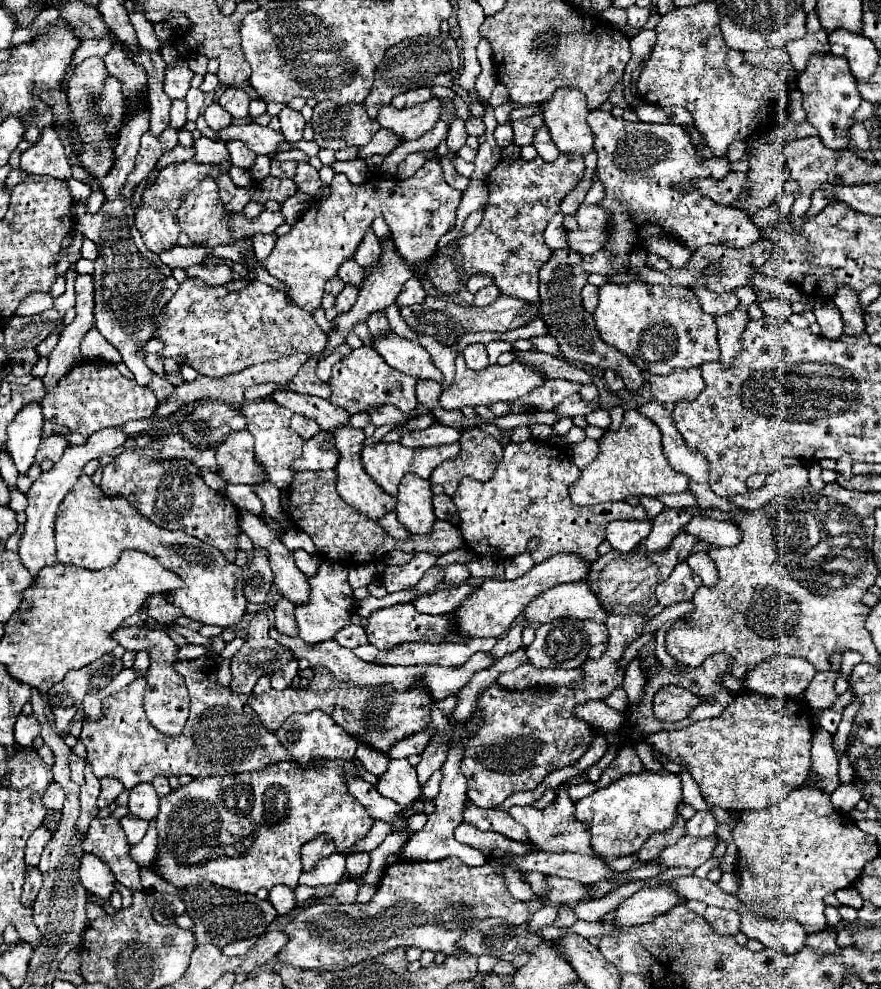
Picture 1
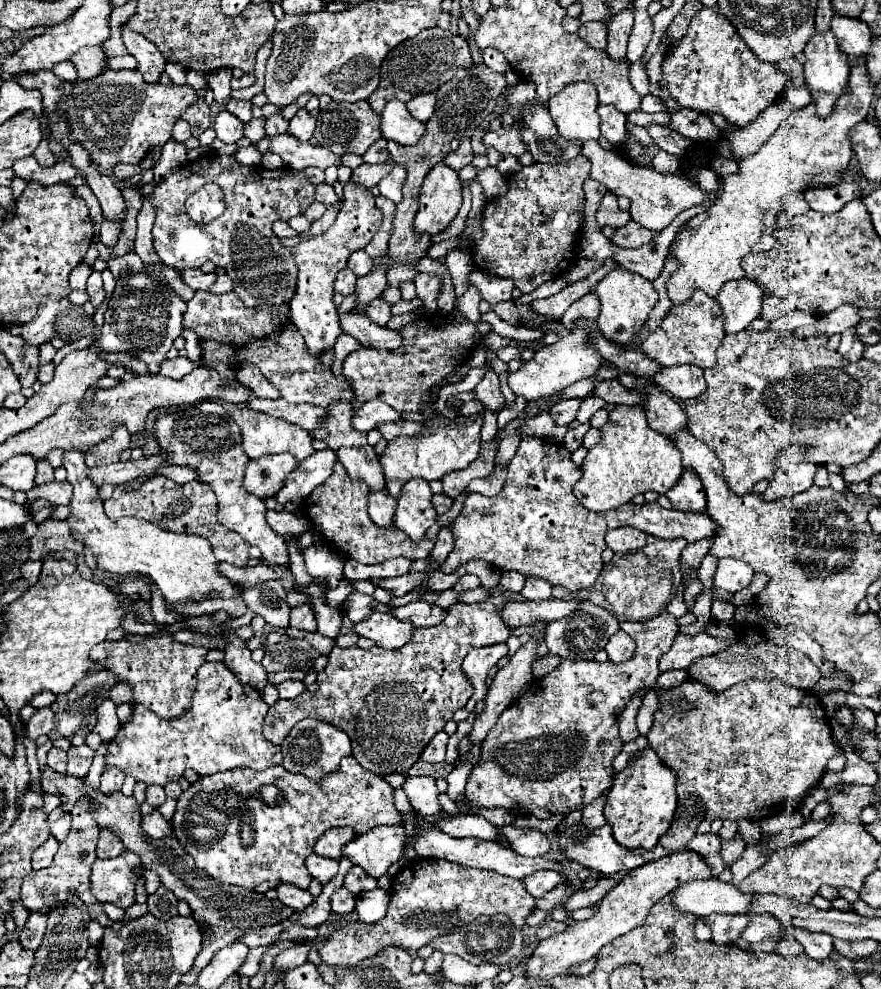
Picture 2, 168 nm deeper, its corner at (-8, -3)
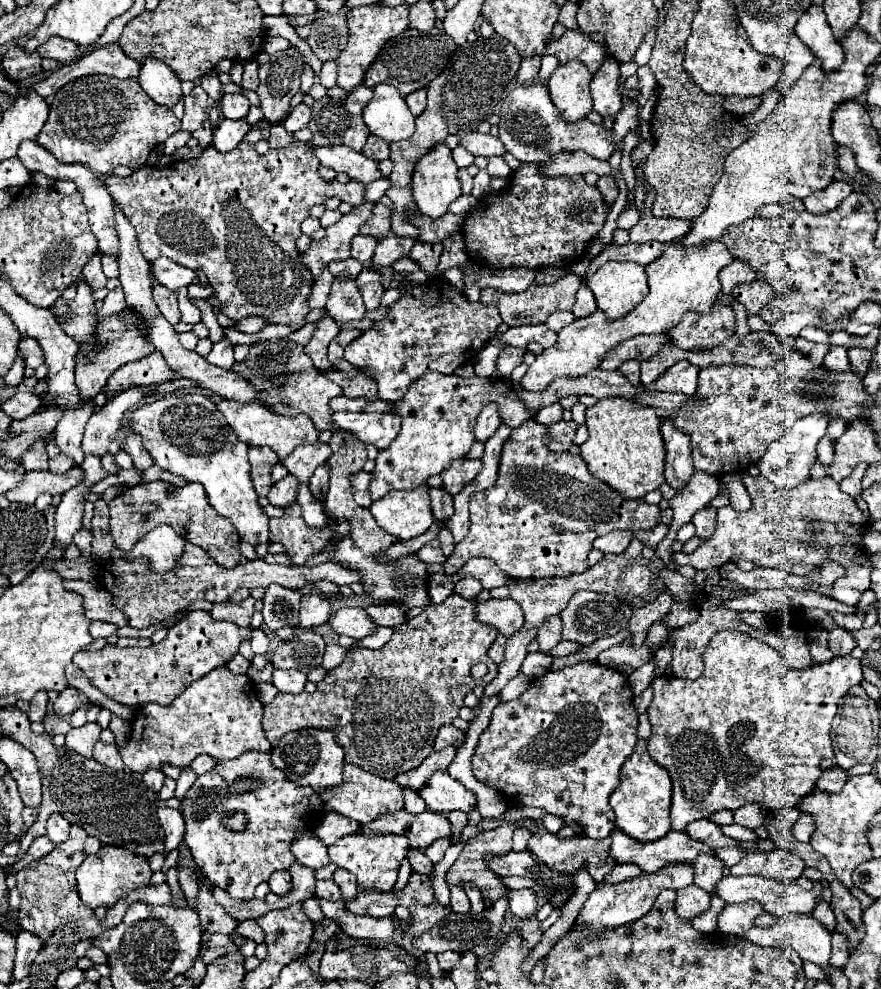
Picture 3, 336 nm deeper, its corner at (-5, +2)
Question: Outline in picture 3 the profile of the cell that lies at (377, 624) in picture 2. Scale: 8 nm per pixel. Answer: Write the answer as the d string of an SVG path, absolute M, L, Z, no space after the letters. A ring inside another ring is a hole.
M339 608L331 616L329 624L337 634L345 634L355 640L363 640L365 636L371 636L373 630L377 628L373 620L369 620L369 614L363 608Z

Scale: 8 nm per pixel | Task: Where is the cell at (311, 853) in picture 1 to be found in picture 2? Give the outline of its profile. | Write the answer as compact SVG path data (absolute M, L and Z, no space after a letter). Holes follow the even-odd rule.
M332 827L328 829L314 845L314 853L328 857L328 859L340 859L342 847L352 841L354 837L354 829L350 827Z

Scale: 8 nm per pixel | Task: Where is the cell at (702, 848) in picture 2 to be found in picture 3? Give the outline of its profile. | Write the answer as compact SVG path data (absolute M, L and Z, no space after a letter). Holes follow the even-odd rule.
M701 852L701 856L697 856L695 860L695 884L699 888L703 888L705 892L713 892L715 884L719 882L719 878L723 876L723 860L717 858L715 854L707 854Z

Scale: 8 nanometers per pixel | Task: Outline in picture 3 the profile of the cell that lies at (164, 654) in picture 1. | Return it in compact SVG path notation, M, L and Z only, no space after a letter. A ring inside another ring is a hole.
M195 610L189 612L179 624L167 630L167 638L159 644L147 648L119 648L107 644L103 650L81 650L73 656L73 664L85 672L85 676L119 704L131 708L145 706L147 702L157 702L169 706L191 682L207 674L209 670L227 664L235 656L241 640L251 636L251 628L239 628L231 622L217 622L209 612Z

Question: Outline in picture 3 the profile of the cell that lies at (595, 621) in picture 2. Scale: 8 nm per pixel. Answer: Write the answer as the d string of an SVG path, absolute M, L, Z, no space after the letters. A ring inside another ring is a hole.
M581 590L581 592L573 594L569 606L559 616L563 620L563 630L561 630L563 640L573 640L573 642L579 642L583 646L589 646L599 638L615 636L617 632L621 632L631 618L631 608L629 608L629 604L621 602L615 596L597 594L591 590Z

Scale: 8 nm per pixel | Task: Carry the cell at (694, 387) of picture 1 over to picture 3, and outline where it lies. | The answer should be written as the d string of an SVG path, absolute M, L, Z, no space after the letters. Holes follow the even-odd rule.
M681 360L673 364L657 382L657 390L661 392L681 392L687 396L693 396L697 390L697 374L699 368L689 364L687 360Z

